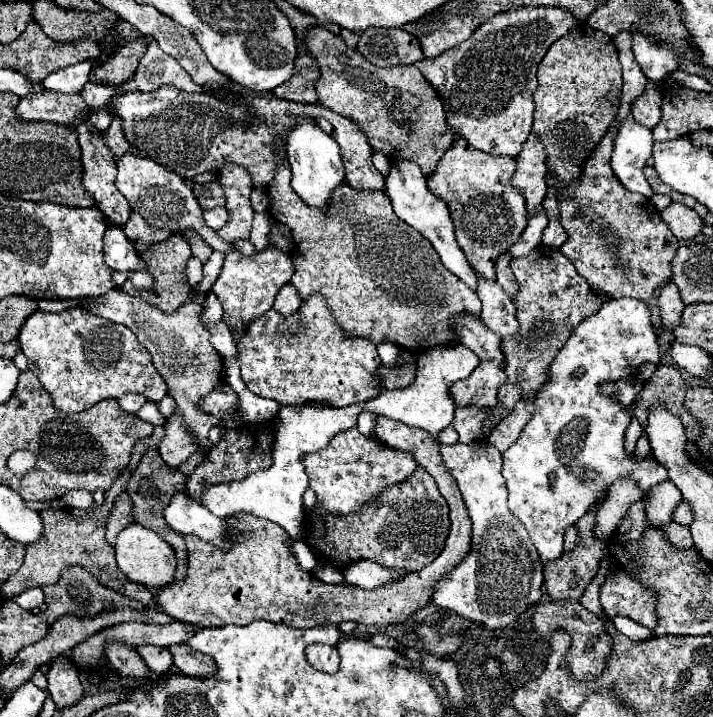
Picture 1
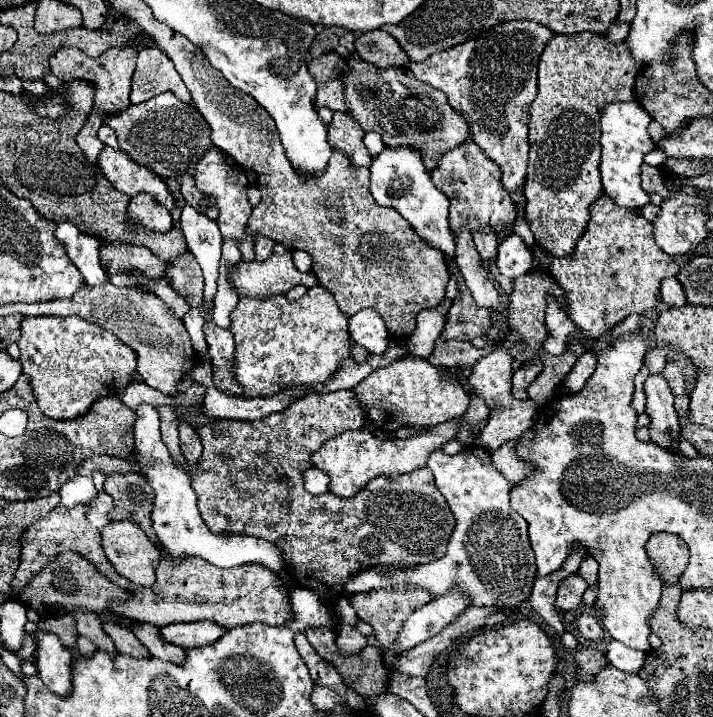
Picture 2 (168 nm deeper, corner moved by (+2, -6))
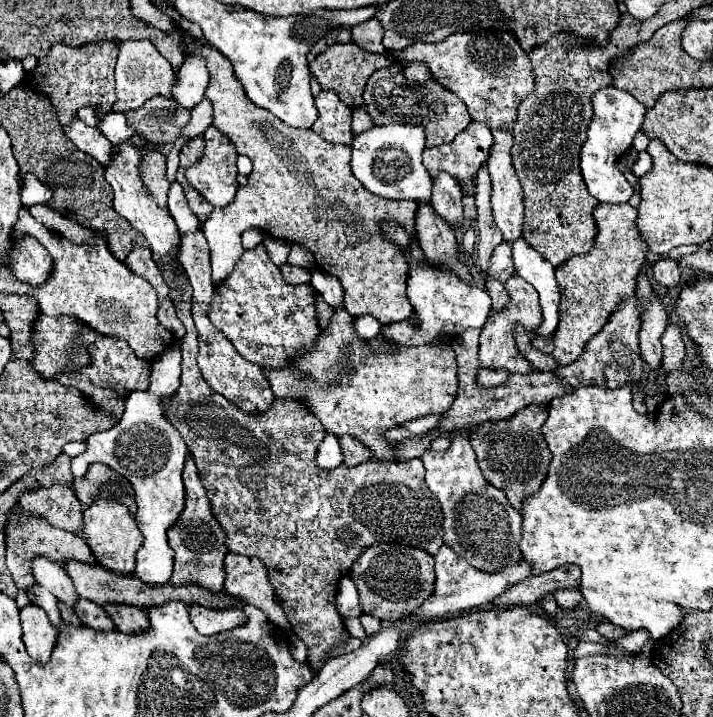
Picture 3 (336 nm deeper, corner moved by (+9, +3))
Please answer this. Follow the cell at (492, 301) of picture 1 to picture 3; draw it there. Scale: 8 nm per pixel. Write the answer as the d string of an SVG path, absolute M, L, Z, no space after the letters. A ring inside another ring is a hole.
M439 173L439 177L433 181L431 205L435 207L437 215L443 217L453 229L465 221L461 199L463 199L463 193L457 181L447 173Z

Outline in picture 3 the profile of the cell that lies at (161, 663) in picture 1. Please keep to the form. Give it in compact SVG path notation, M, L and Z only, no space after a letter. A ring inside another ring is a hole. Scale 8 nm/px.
M79 599L77 605L75 605L75 613L91 629L99 629L99 631L111 631L111 629L115 629L115 625L111 623L111 617L103 611L103 607L99 607L93 601Z

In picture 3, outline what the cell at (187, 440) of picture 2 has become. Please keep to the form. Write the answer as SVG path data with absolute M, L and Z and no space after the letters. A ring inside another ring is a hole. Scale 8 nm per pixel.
M191 453L187 455L183 483L185 483L185 509L183 509L179 521L175 523L175 527L171 527L167 533L169 545L175 551L175 571L173 571L173 577L169 583L173 583L173 585L197 583L197 585L217 593L223 589L223 579L225 579L225 569L223 569L223 559L227 555L227 549L223 545L225 533L211 513L211 505L205 495L205 487L197 475L195 459Z

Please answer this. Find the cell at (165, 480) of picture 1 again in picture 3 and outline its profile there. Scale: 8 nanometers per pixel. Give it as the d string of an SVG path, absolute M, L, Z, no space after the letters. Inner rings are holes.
M89 465L87 475L73 481L73 489L85 507L95 503L95 499L109 499L127 505L131 515L137 511L131 483L127 483L127 479L123 479L117 471L111 471L107 465Z

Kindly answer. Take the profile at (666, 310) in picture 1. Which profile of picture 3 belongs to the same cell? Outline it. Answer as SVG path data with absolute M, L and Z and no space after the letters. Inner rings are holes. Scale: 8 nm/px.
M661 259L661 261L657 261L655 265L653 265L653 279L659 283L659 285L663 285L663 287L675 287L675 285L679 285L679 277L681 273L679 273L679 265L677 265L677 261L673 261L673 259Z

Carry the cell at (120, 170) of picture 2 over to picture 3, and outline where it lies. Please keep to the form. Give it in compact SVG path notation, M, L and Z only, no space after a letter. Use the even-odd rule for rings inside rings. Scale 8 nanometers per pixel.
M75 119L71 125L65 125L65 135L75 143L77 149L95 157L103 167L113 159L113 143L95 127L87 127L81 119Z

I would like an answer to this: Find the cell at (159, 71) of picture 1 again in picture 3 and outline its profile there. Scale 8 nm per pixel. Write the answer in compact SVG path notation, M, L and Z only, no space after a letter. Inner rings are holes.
M123 41L119 47L119 61L115 67L117 103L113 111L127 111L141 107L153 95L171 97L171 83L175 83L175 71L171 63L153 47L151 41Z

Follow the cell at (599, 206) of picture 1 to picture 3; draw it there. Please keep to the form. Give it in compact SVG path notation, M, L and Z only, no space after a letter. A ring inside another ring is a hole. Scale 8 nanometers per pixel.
M599 203L593 209L597 225L595 245L587 255L573 255L557 267L557 283L561 291L559 303L559 325L553 335L553 357L559 365L571 365L585 349L587 341L597 335L609 321L611 313L623 299L635 295L637 273L647 259L647 243L641 239L635 225L637 209L629 203L607 205Z

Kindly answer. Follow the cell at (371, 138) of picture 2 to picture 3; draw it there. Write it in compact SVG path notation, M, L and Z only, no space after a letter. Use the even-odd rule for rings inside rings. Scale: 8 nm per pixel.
M363 107L359 109L353 109L353 133L359 135L359 133L365 133L373 127L373 121L369 119L367 111L363 111Z

